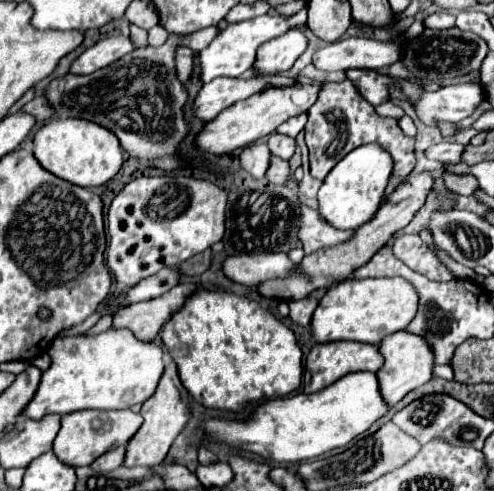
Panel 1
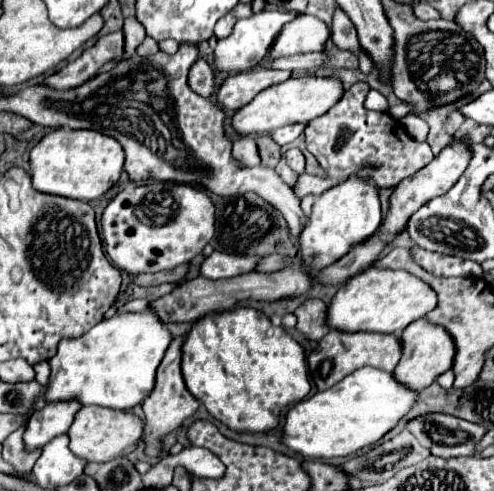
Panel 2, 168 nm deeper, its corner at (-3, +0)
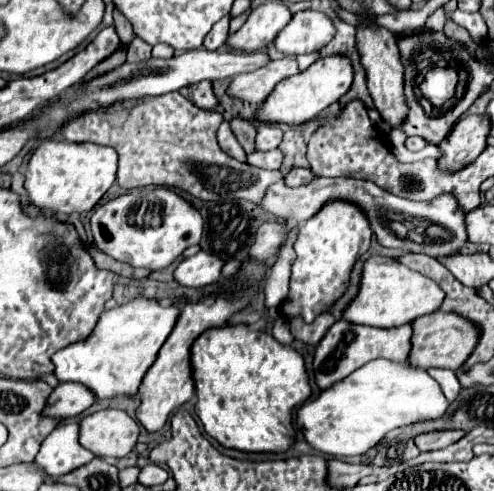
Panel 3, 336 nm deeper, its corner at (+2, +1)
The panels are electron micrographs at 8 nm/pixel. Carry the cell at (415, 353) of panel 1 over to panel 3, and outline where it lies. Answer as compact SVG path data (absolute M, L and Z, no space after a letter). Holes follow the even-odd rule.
M434 311L432 315L422 315L412 321L412 349L408 365L416 365L420 369L440 367L456 371L470 357L472 349L476 347L476 339L478 339L478 329L470 321L458 315L440 313L440 311Z

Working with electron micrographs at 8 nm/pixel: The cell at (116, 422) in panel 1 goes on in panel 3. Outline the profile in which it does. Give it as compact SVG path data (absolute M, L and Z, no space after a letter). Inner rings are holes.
M104 409L80 421L80 445L96 457L126 457L140 435L136 419L120 409Z

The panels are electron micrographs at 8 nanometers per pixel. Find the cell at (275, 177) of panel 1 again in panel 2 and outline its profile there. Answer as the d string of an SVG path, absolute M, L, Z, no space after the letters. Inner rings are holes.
M269 134L255 136L255 142L257 142L257 148L259 148L261 162L263 162L265 166L277 166L281 154L279 154L279 146L271 140L271 136L269 136Z

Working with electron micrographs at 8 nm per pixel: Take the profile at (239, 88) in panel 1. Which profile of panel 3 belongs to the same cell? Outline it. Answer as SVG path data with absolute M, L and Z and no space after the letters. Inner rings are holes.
M278 59L270 61L266 67L260 67L252 73L240 73L232 79L228 87L228 97L248 101L248 103L262 103L270 91L280 83L282 79L298 73L298 63L294 59Z

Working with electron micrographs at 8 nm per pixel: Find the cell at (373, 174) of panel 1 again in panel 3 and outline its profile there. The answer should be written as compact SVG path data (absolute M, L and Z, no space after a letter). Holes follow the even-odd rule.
M332 201L332 203L324 205L324 209L320 209L320 213L316 213L316 217L310 217L304 225L300 225L298 239L294 243L296 261L292 265L290 293L284 299L284 303L280 305L280 315L288 317L288 319L302 317L304 321L310 323L318 313L326 311L326 307L344 293L352 265L356 263L356 259L362 253L368 251L370 237L372 237L372 229L368 225L368 217L364 217L364 213L360 213L360 209L356 209L356 205L348 205L348 201Z

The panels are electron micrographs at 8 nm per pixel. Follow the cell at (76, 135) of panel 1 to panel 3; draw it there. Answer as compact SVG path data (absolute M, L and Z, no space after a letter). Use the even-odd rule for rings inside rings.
M46 139L38 145L38 149L34 149L26 167L24 187L28 191L28 201L40 211L50 209L66 215L90 211L114 183L116 165L118 157L112 147L92 143L74 145L72 141Z

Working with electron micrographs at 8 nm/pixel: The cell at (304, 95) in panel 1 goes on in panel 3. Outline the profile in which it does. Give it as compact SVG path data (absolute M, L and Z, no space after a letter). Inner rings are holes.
M332 55L332 57L320 59L320 61L312 63L306 71L300 71L284 81L280 81L280 85L276 85L276 89L272 89L272 93L264 99L264 103L258 105L256 121L272 123L272 125L278 125L278 123L298 125L298 123L310 121L310 119L318 117L318 113L322 109L336 103L350 89L352 75L354 75L354 71L346 57Z

